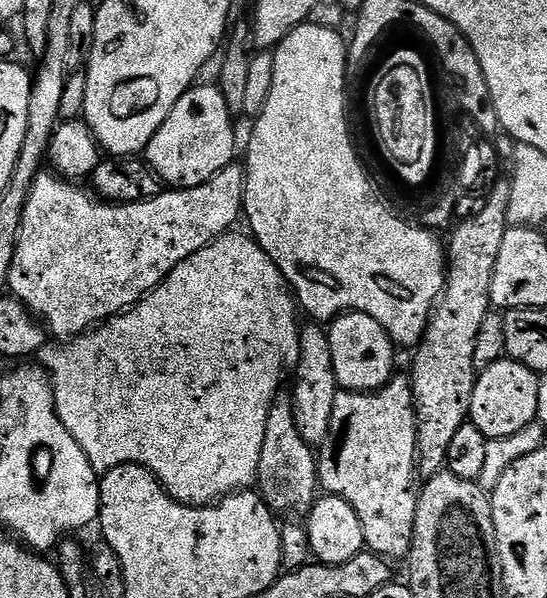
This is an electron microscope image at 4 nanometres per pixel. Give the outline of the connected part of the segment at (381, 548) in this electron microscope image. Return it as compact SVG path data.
M393 375L388 385L376 392L350 392L340 390L334 398L333 414L330 419L330 428L327 440L323 443L318 452L318 484L327 495L337 496L350 506L354 506L354 514L358 514L358 522L362 522L362 534L367 551L373 552L376 556L383 556L389 562L395 560L403 561L408 552L412 549L414 538L414 522L416 521L416 502L418 499L418 457L416 455L416 403L412 393L412 381L407 375Z

